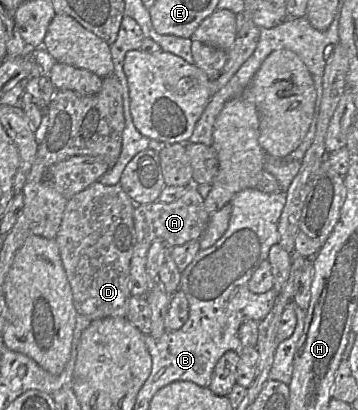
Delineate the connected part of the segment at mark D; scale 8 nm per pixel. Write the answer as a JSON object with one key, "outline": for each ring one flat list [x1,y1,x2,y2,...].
{"outline":[[95,182,67,199,55,241,77,316,84,316,91,322,106,317,126,317,131,296,130,262,136,244,134,207,119,184]]}

